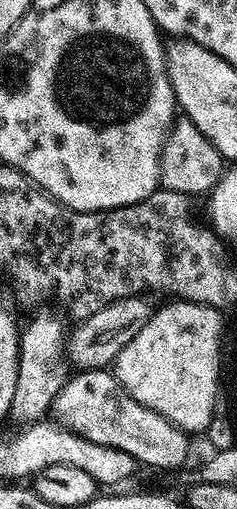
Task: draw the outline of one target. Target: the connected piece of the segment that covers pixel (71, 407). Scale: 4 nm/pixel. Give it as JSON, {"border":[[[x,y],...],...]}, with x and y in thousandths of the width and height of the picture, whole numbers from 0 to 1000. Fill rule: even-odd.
{"border":[[[456,725],[346,727],[304,739],[312,743],[278,758],[270,752],[245,764],[215,796],[215,813],[241,819],[245,839],[401,872],[502,880],[523,892],[549,892],[578,912],[616,908],[679,923],[743,925],[793,910],[781,908],[797,900],[785,847],[751,845],[688,817],[570,788]]]}

